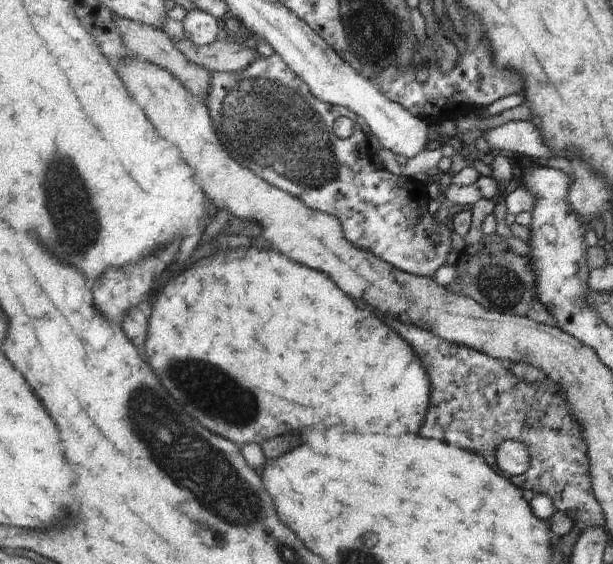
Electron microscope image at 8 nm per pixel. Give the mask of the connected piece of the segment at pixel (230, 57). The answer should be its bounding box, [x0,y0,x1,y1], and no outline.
[176,38,264,74]

